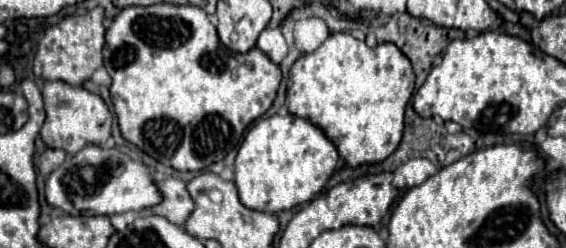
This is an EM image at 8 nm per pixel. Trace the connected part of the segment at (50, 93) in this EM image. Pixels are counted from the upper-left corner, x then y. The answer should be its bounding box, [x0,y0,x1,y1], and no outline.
[41,81,113,155]

